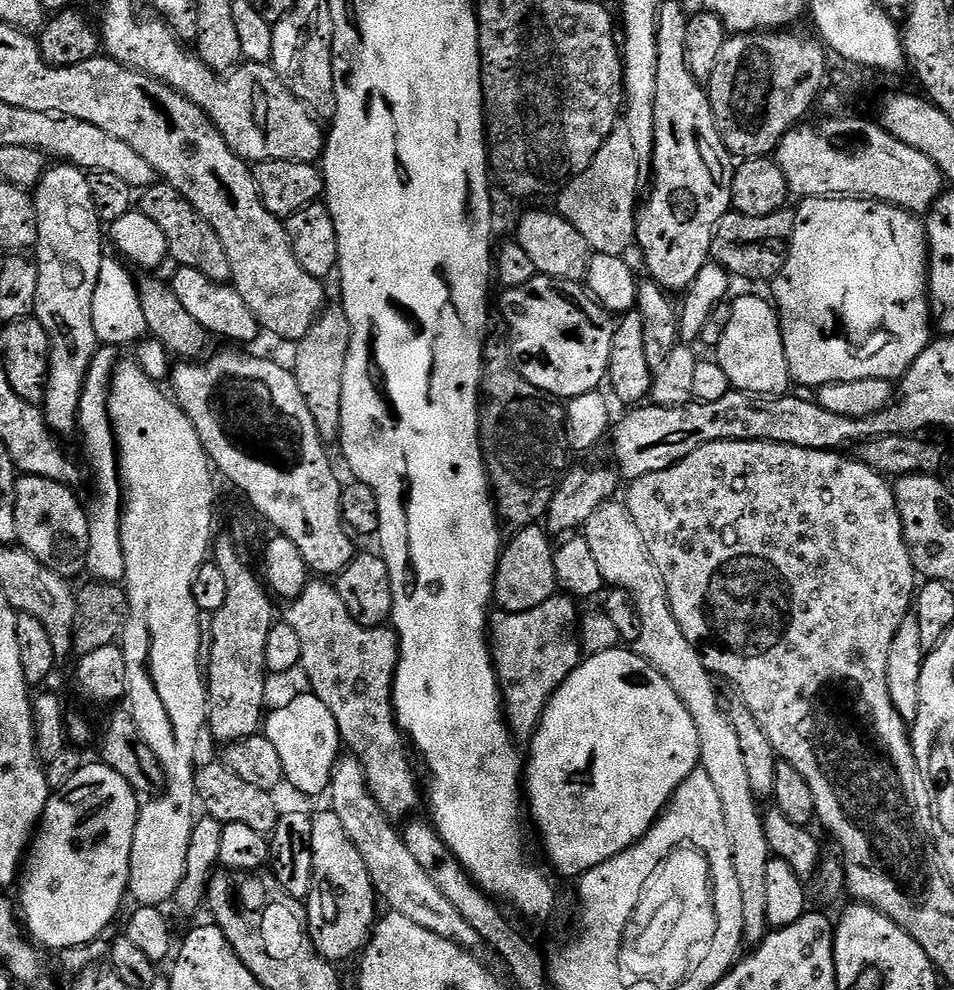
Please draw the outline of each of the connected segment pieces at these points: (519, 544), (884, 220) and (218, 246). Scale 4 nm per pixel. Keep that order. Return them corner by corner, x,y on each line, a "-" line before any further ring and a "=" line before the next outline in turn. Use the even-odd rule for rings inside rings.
532,524
526,530
515,533
512,540
503,545
500,561
496,567
494,604
502,612
525,612
542,606
552,596
557,595
558,585
554,570
553,537
540,524
=
809,196
799,201
800,208
795,209
796,225
794,226
794,234
792,235
792,244
788,248
788,257
782,266
782,270
777,274
776,279
771,281
770,288
776,295
774,299
775,307
778,309
780,318
780,329
786,338
786,347
788,349
788,375
794,378
804,388
812,388
818,390
824,384
833,384
834,382
858,382
862,378
882,378
893,382
899,381
910,370
910,366
914,362
914,358
918,358
918,354
922,354
922,350
926,350
926,346
933,339
934,328
930,323
930,293
928,290
928,282
930,279
930,261
928,259
928,233
926,224
917,213
908,212
904,208
899,208
894,204
884,204
881,200
871,198
857,198
855,196
=
157,182
150,188
143,189
141,198
138,200
139,211
145,212
150,218
154,218
154,222
158,222
158,226
166,234
168,239
169,257
181,268
193,268
206,274
211,280
228,282
232,279
232,263
230,258
226,258
226,246
222,246
222,238
218,238
218,234
210,226
210,222
206,222
206,218
202,218
202,214
198,214
198,210
186,199
182,194
178,194
178,190
174,190
174,186

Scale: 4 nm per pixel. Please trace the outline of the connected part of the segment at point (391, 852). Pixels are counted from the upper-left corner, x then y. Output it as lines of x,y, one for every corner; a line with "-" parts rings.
353,754
341,755
336,761
336,769
332,772
330,785
330,797
332,796
331,811
342,818
342,826
346,826
346,834
366,862
366,870
372,879
372,885
376,887
377,897
382,898
389,905
391,911
410,918
410,922
418,922
426,930
438,934
447,940
453,940
463,948
476,950
481,947
482,941
478,930
462,918
457,907
453,905
434,886
430,874
422,870
422,865
406,850
406,842
399,827
395,828
393,817
382,810
374,794
370,790
364,766
359,757

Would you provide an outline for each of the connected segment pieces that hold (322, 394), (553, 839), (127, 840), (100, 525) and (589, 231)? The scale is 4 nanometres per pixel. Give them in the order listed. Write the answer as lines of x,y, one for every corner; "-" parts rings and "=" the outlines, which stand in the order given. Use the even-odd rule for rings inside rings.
328,306
312,321
310,330
297,343
295,374
298,390
302,390
302,398
306,398
306,406
310,406
310,414
314,417
314,426
318,426
318,434
326,442
340,439
342,374
346,370
351,337
350,322
344,311
=
617,646
605,652
593,652
587,658
581,659
580,665
572,671
570,678
566,678
566,682
562,682
562,686
558,686
558,690
552,695
552,701
542,714
542,722
532,735
530,747
532,749
526,752
526,808
530,813
530,820
532,816
537,830
540,831
540,840
544,843
544,852
548,855
549,862
562,875
573,878
583,876
594,866
602,866
602,862
637,844
656,825
656,819
667,808
680,783
691,772
697,771
700,762
698,726
694,726
690,710
686,710
682,698
674,694
670,682
666,682
666,678
662,678
662,674
658,674
654,666
647,664
635,651
628,649
627,652
624,646
=
103,762
95,763
85,763
83,768
76,771
74,778
66,782
66,786
55,789
49,795
48,804
30,841
18,876
18,908
22,913
27,935
44,950
63,950
101,939
108,923
119,914
124,896
126,900
130,850
134,846
134,826
138,822
142,804
141,801
136,801
136,789
126,778
122,778
122,774
=
104,346
92,359
90,370
82,390
79,435
84,435
84,448
92,463
92,480
96,483
92,501
87,501
88,525
90,526
90,550
88,551
87,575
92,580
102,580
105,584
120,584
126,574
126,554
122,550
122,526
120,517
124,515
124,489
120,483
120,458
116,447
116,433
112,430
112,420
108,416
108,394
112,391
112,371
118,363
117,349
=
617,126
608,135
606,142
602,142
598,154
594,154
594,162
590,162
588,169
578,174
578,178
571,180
565,188
560,189
558,199
555,201
557,204
554,204
555,211
559,212
560,217
566,222
570,222
570,226
574,226
574,230
578,230
582,238
586,238
588,247
593,253
624,256
627,248
636,244
636,217
638,215
636,195
640,192
640,175
642,175
642,169
634,154
630,130

